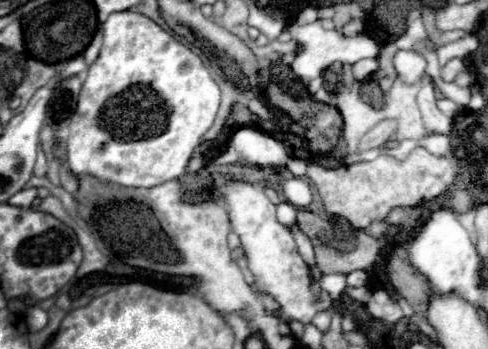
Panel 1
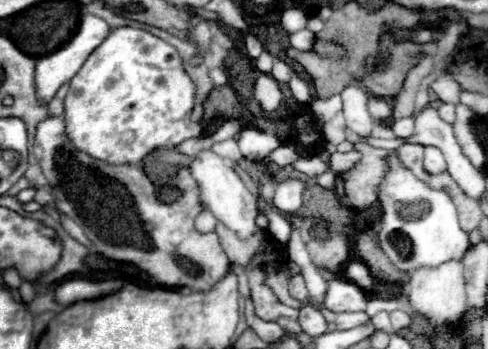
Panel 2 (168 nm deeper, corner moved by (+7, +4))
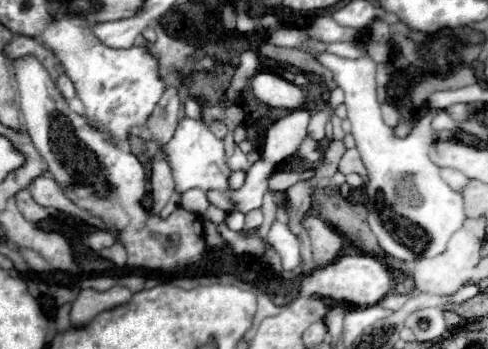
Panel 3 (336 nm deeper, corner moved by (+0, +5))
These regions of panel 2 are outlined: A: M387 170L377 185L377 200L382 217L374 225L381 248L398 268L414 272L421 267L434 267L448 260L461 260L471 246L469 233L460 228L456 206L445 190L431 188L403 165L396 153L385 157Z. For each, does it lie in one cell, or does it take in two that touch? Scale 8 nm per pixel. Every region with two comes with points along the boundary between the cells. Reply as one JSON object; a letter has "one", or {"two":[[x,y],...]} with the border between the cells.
{"A":"one"}

